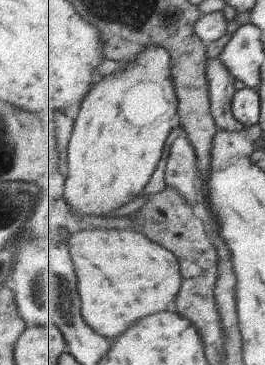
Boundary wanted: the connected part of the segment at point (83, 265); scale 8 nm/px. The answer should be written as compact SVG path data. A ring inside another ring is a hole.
M86 226L86 229L94 229L94 231L74 233L70 239L70 247L74 247L71 255L76 264L78 291L82 291L82 307L84 307L82 315L90 326L99 334L112 339L112 337L120 337L138 319L170 309L170 305L176 301L183 286L180 260L172 251L156 243L138 229L104 229L95 226ZM82 285L94 285L92 295L84 295L84 289L80 289Z

